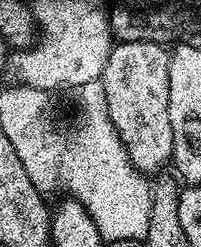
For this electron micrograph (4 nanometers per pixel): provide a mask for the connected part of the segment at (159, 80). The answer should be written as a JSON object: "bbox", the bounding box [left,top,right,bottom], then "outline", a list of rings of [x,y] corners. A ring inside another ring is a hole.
{"bbox":[102,40,173,176],"outline":[[[133,40],[132,42],[116,41],[109,52],[109,60],[103,69],[102,83],[105,92],[105,104],[107,105],[107,115],[117,132],[121,136],[121,144],[125,144],[125,152],[129,152],[129,160],[139,169],[144,176],[154,176],[164,169],[163,165],[171,162],[171,153],[173,152],[173,127],[169,125],[169,60],[171,55],[168,47],[162,46],[159,40]]]}

